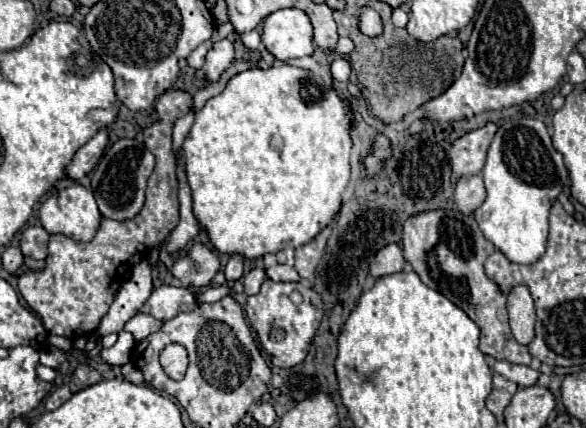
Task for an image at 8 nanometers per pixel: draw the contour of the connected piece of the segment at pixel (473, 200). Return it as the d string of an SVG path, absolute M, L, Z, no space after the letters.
M472 175L472 177L460 177L454 189L454 203L458 211L462 213L472 213L476 211L486 197L484 181L482 175Z

